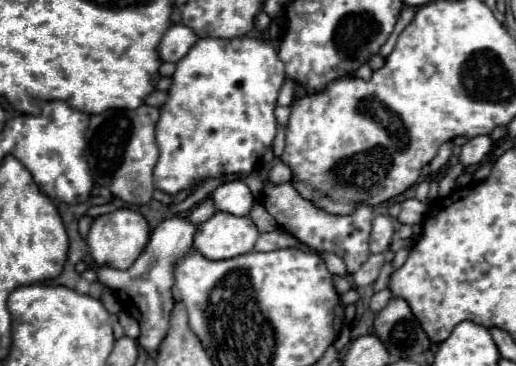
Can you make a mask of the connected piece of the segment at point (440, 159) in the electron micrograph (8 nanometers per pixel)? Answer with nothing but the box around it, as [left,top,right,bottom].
[429,141,453,171]

